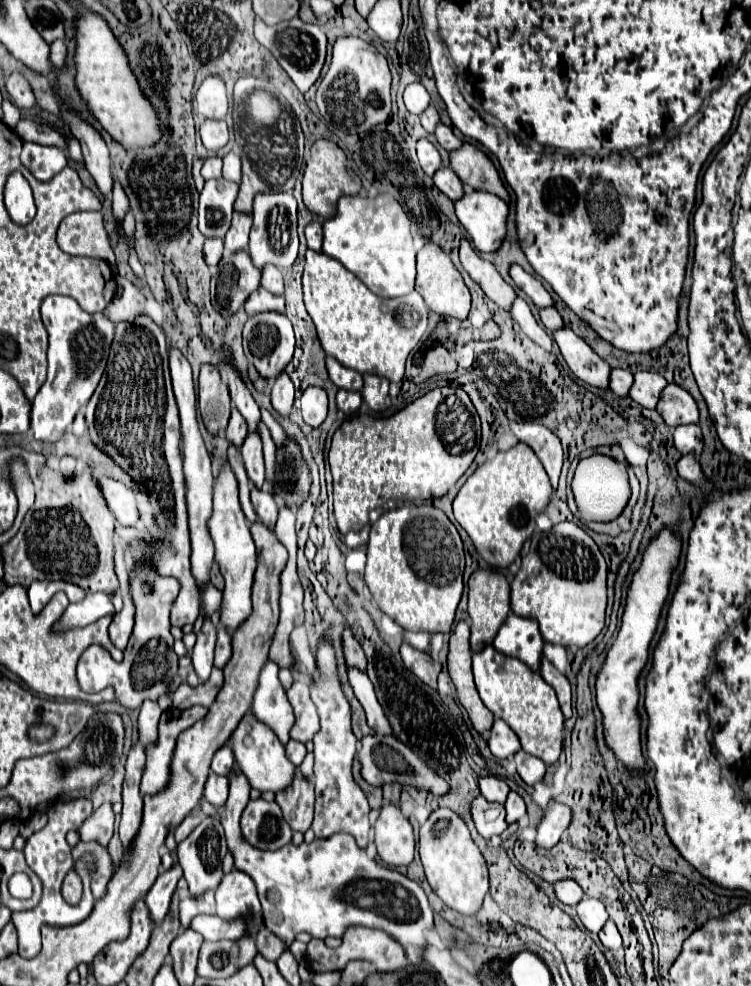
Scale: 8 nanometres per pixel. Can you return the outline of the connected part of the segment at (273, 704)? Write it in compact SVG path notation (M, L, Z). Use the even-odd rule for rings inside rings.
M268 661L262 667L260 683L254 693L250 713L264 725L272 727L272 731L278 735L282 743L290 739L288 733L294 725L294 713L292 713L292 705L288 703L286 691L282 689L278 679L278 665L272 661Z

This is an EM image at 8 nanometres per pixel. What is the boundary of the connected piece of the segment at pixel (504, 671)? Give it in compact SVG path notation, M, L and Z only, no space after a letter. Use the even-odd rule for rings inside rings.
M492 645L472 655L472 671L482 703L494 713L494 717L504 719L512 727L522 743L522 749L542 759L546 765L556 763L562 749L564 717L552 687L528 665L496 651Z

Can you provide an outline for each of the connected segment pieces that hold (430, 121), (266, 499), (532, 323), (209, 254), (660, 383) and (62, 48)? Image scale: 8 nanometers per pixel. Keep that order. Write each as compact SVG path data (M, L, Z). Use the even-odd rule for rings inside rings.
M430 105L422 115L420 115L420 121L422 121L422 127L428 131L428 133L434 133L434 127L438 123L438 111L434 109L434 105Z
M252 489L252 505L254 505L260 521L266 523L270 529L274 529L276 517L278 517L278 505L276 505L272 493L266 493L262 489Z
M516 299L512 303L512 309L510 309L510 315L514 317L514 321L520 325L520 329L540 347L544 347L546 351L552 351L552 339L550 335L542 329L542 325L538 325L538 321L534 319L528 303L524 299Z
M206 239L204 243L204 259L208 265L218 265L218 261L222 259L222 239Z
M638 371L638 373L634 373L634 383L630 387L628 397L646 409L654 409L658 403L658 397L666 385L668 383L662 375Z
M54 41L50 45L50 49L52 49L52 63L56 67L64 69L66 67L66 45L64 45L64 41Z

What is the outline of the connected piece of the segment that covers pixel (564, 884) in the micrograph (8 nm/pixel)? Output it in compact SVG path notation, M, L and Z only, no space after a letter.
M572 879L554 881L554 893L566 905L576 905L582 899L582 895L584 895L584 891L580 889L580 885L576 881L572 881Z

